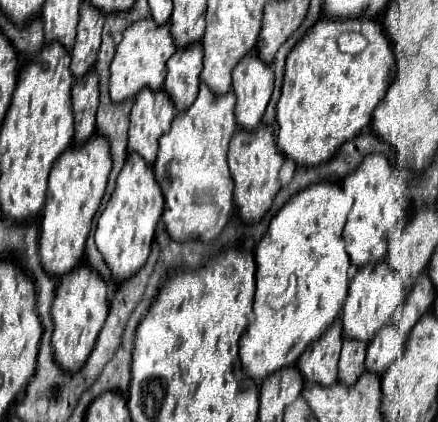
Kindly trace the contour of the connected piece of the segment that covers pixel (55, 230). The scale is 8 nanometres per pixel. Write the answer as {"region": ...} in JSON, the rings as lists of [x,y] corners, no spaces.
{"region":[[[93,134],[93,138],[85,142],[85,146],[71,144],[69,150],[65,150],[65,154],[61,154],[61,158],[57,158],[57,162],[53,164],[53,170],[49,172],[47,202],[43,208],[39,240],[39,256],[45,272],[63,276],[81,262],[85,240],[91,230],[91,220],[105,194],[109,172],[109,146],[105,146],[105,138],[97,138],[97,134]]]}

